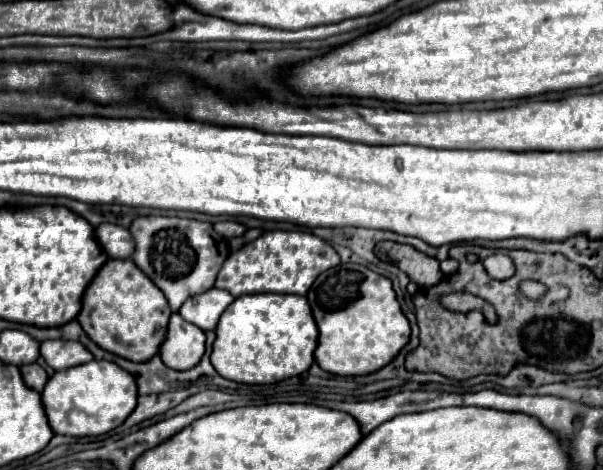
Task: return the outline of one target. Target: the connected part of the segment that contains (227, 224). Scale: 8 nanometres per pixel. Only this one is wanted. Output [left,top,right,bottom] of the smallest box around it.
[214,220,246,238]

